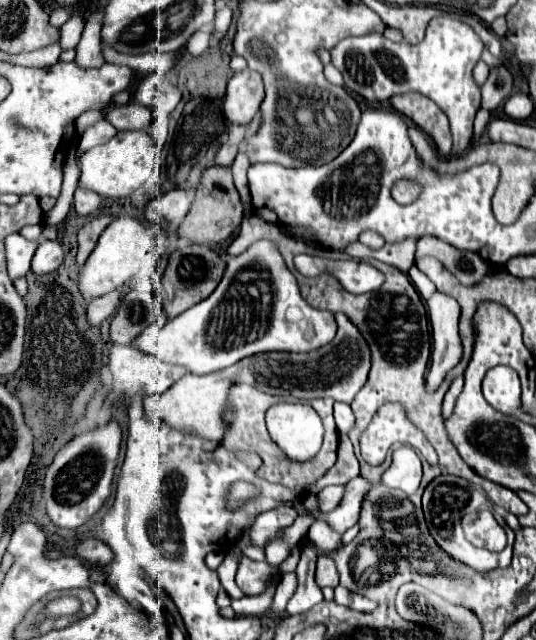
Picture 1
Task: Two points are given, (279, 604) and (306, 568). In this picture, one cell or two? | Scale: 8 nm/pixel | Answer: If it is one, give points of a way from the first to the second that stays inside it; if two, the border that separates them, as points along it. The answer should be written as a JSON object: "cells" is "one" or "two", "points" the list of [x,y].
{"cells":"two","points":[[285,615],[287,603],[289,602],[289,599],[293,596],[293,593],[295,593],[295,589],[297,589],[297,575],[295,575],[295,572]]}

